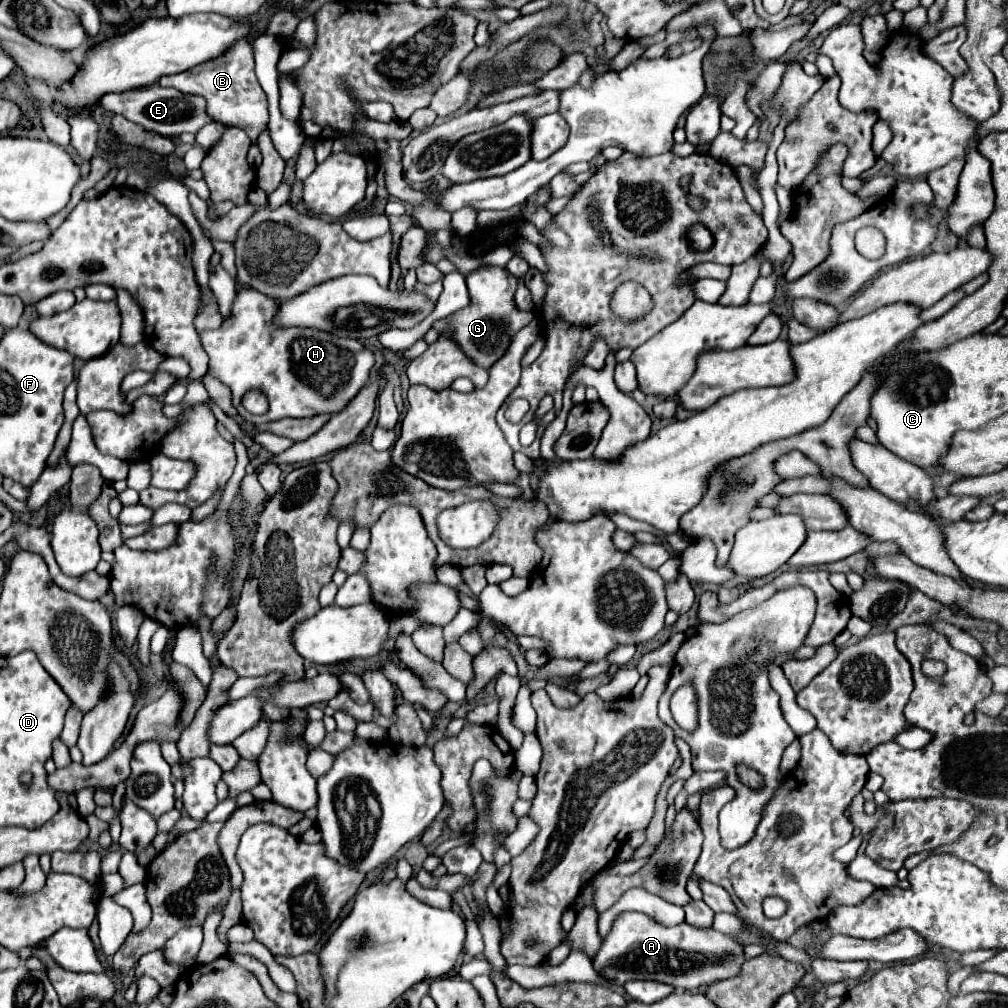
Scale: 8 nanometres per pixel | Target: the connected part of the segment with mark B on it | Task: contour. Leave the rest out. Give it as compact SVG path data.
M239 41L223 57L207 61L194 67L191 71L163 77L159 81L159 85L179 89L181 93L205 97L207 115L211 117L211 121L225 123L225 125L237 125L237 127L245 129L253 143L257 141L257 137L263 131L267 131L267 123L269 123L267 95L261 89L257 75L255 75L255 59L253 59L251 41Z

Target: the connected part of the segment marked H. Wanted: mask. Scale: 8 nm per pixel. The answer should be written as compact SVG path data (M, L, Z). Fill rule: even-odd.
M251 287L239 289L235 295L235 301L233 301L233 307L231 307L231 317L223 319L221 327L199 333L201 345L209 355L207 375L223 381L231 389L233 407L245 421L249 421L253 425L271 423L271 421L277 421L283 417L313 417L319 413L339 413L359 393L359 389L365 387L367 373L373 367L373 353L369 349L365 349L357 339L335 337L333 333L319 331L319 329L277 327L273 319L277 315L279 305L281 305L279 299L267 297L265 293L259 293ZM249 389L259 389L267 395L269 411L265 415L251 415L249 411L243 409L241 397Z

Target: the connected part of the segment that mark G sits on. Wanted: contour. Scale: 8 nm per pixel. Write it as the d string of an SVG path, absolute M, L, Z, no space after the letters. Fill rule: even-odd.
M501 267L477 269L473 275L467 277L467 287L469 287L469 305L455 311L453 315L435 321L433 327L437 329L439 335L449 333L451 339L455 339L455 343L463 349L463 353L467 353L467 357L475 361L475 365L491 369L491 365L499 361L499 357L503 357L503 353L511 345L513 335L533 319L533 313L521 311L515 305L513 295L517 289L517 279L507 269Z

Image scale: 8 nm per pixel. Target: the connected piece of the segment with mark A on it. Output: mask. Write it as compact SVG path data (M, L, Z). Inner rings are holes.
M623 913L613 923L611 933L603 939L603 945L593 959L595 971L615 985L623 985L631 979L653 979L673 985L675 989L697 989L721 979L737 977L741 965L747 961L743 945L733 937L727 937L711 927L701 929L689 923L665 927L643 913Z

